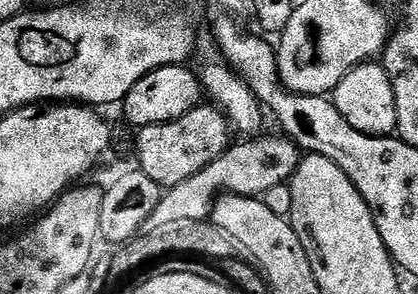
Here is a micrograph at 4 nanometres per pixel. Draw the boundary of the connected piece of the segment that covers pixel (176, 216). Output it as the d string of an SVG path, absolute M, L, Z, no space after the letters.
M276 136L277 138L261 138L254 137L252 140L241 140L241 143L230 145L229 149L223 152L223 156L219 156L217 160L211 164L207 164L205 168L199 172L195 172L193 176L187 180L183 180L179 184L168 187L162 193L157 207L151 212L147 221L145 221L144 229L152 232L167 228L167 224L175 224L183 220L195 220L196 222L204 222L210 217L213 203L222 192L226 194L241 194L245 198L256 198L264 196L267 188L275 188L275 184L280 182L288 183L297 171L299 161L299 147L294 142L290 142L284 136Z

